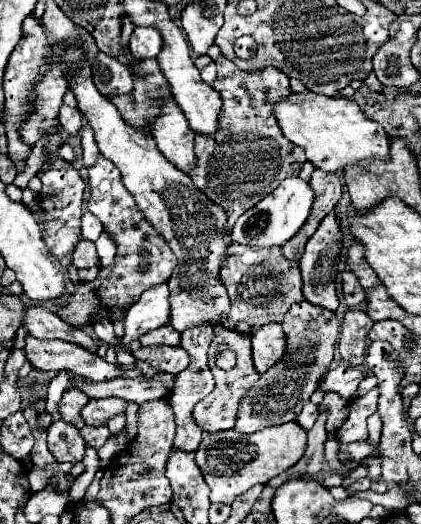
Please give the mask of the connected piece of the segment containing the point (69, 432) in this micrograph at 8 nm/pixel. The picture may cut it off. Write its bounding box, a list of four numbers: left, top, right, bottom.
[48,421,84,463]

